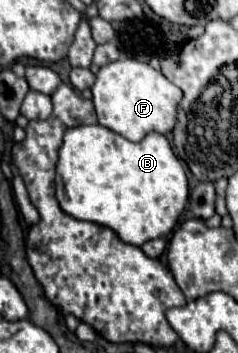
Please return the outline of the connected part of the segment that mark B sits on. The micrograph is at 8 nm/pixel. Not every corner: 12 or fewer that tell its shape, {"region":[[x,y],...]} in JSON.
{"region":[[100,124],[58,150],[60,208],[142,246],[170,234],[188,178],[166,136]]}

